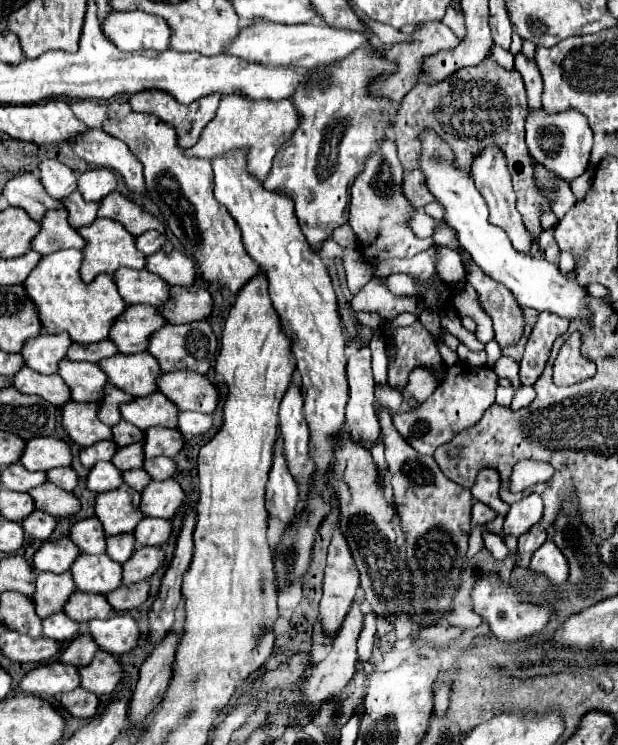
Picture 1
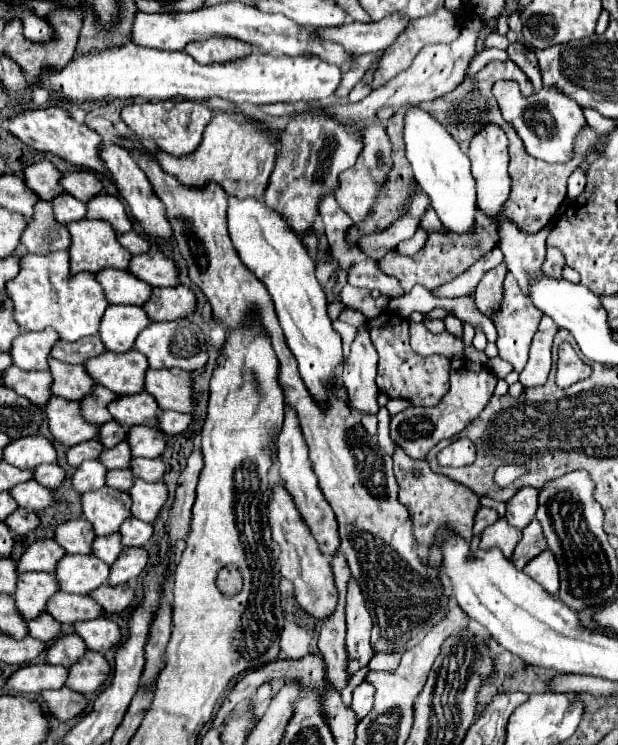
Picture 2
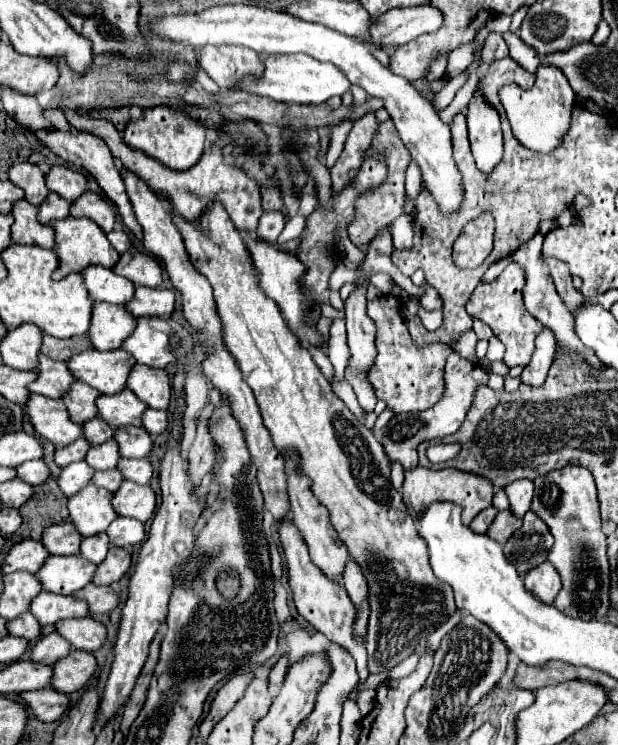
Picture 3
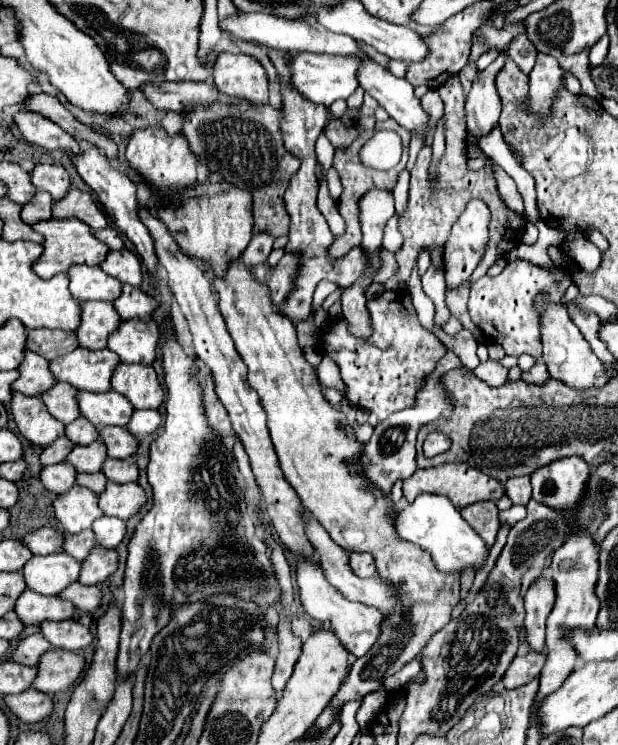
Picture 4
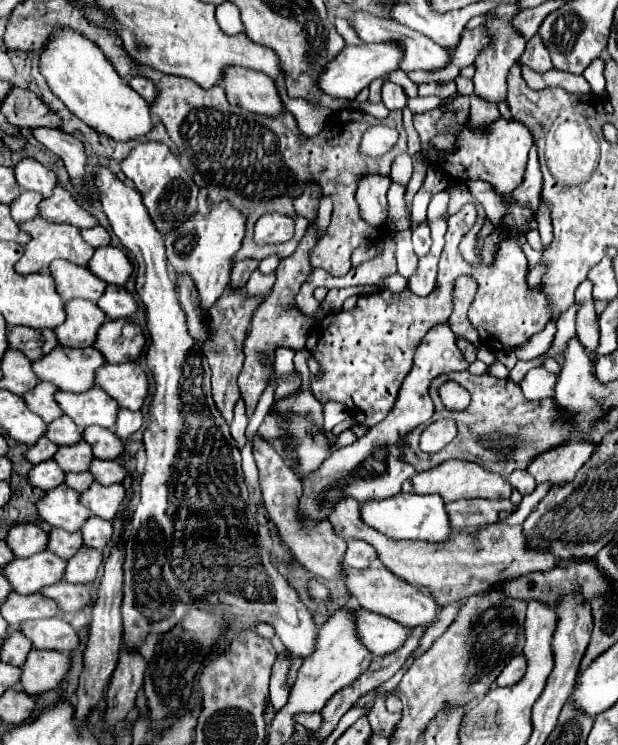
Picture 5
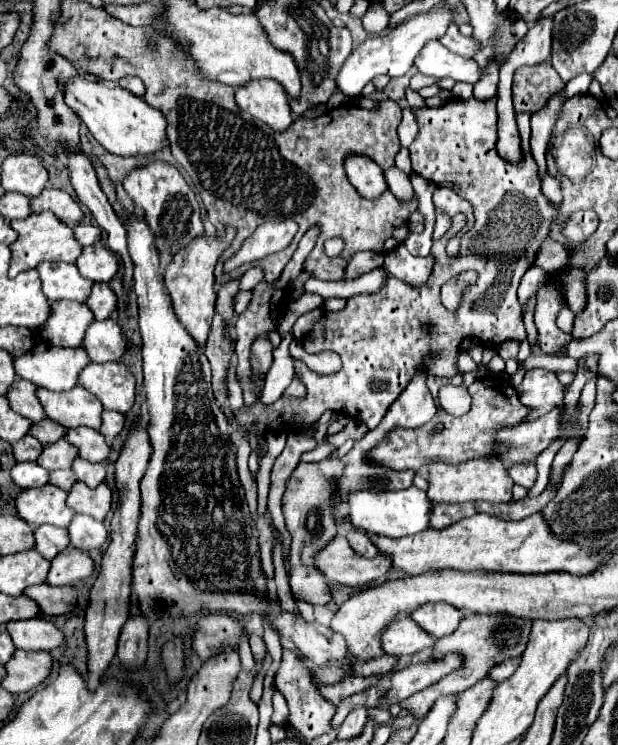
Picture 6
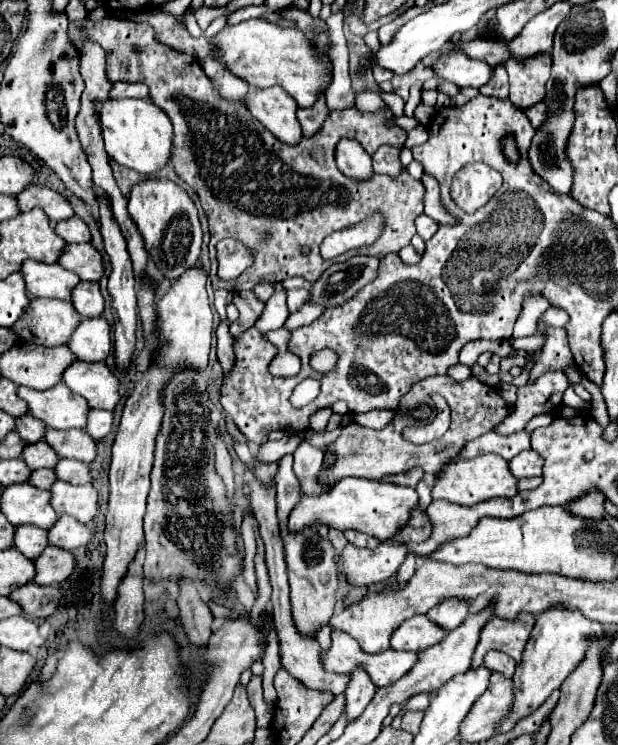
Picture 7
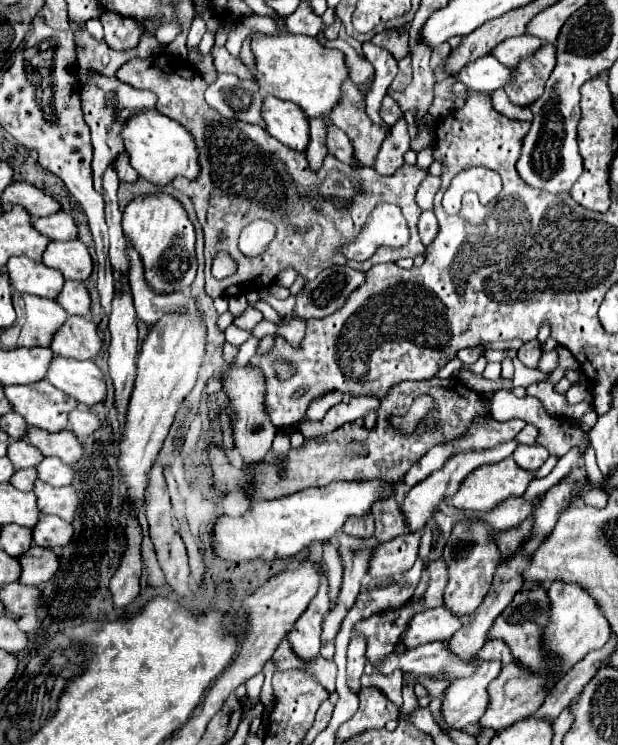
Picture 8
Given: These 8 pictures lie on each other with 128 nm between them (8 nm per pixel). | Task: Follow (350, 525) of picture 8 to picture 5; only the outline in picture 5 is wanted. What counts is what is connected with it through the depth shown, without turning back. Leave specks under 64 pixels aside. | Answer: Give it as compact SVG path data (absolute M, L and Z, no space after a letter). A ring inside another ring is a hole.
M348 540L348 550L342 560L346 566L364 570L370 566L372 560L376 560L376 550L370 544L366 544L362 540Z

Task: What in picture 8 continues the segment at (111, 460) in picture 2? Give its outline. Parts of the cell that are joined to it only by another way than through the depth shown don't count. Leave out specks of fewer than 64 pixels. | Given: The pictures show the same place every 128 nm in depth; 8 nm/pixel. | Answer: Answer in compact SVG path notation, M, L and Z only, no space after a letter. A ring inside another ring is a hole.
M16 440L8 446L8 454L6 454L10 460L12 460L12 466L16 470L20 468L30 468L30 466L36 466L44 456L32 446L28 444L28 440Z

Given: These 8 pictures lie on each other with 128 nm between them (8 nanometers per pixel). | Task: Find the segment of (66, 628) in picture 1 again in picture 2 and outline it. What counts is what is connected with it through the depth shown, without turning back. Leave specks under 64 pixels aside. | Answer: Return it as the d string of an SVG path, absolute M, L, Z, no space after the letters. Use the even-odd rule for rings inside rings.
M44 612L44 614L36 616L36 620L28 622L28 634L36 636L36 640L50 642L60 634L60 624L50 614Z

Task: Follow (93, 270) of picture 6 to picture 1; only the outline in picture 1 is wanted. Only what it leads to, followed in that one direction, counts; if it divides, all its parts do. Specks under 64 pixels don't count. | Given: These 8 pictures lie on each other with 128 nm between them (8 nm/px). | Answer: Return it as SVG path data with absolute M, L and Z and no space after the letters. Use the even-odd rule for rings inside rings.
M170 250L170 252L156 252L146 256L148 264L144 270L160 276L170 286L192 286L196 278L194 260L188 258L184 252Z

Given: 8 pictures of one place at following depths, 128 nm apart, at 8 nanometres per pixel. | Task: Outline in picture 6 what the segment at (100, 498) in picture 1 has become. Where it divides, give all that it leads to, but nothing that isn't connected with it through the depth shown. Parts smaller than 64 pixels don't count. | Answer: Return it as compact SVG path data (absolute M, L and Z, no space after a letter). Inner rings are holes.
M42 486L42 488L28 488L22 490L16 498L16 512L18 516L32 524L32 526L42 526L42 524L52 524L58 528L66 528L76 514L72 508L66 506L66 490L60 490L56 486Z

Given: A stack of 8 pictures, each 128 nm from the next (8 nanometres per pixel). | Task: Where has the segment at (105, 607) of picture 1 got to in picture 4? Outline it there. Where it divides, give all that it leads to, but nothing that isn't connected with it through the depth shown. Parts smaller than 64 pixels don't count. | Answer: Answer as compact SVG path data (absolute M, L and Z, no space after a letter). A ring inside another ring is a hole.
M24 590L16 600L14 612L28 626L28 624L40 624L44 620L70 618L74 612L74 606L58 596L42 596L32 590Z

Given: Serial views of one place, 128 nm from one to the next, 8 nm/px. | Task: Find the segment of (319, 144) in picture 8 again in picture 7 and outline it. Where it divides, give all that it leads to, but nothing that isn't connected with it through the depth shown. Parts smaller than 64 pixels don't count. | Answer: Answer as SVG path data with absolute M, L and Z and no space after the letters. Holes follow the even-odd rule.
M320 96L312 108L300 108L298 120L300 120L304 136L314 136L316 132L320 132L320 124L324 124L326 116L328 116L328 106L324 96Z

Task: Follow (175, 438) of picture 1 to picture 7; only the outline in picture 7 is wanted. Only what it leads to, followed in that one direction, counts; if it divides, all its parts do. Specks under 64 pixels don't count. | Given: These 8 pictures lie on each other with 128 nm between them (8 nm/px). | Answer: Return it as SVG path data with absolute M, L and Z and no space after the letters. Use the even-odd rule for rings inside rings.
M46 430L44 442L60 456L90 464L96 458L96 444L84 430Z

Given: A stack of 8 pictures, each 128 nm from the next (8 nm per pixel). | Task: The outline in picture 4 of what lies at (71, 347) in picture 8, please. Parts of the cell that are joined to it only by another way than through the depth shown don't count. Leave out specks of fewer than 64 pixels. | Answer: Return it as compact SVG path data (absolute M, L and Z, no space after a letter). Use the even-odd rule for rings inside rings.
M124 320L120 328L108 336L108 348L120 356L120 362L132 360L150 360L138 364L152 364L156 358L158 326L154 322Z

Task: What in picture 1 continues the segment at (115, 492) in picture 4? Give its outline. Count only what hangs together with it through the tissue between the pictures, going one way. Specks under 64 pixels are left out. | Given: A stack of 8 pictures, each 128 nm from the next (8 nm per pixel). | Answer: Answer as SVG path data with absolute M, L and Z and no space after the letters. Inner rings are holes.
M174 478L164 482L150 482L142 490L140 512L144 512L144 516L168 520L174 518L180 506L184 506L184 492Z

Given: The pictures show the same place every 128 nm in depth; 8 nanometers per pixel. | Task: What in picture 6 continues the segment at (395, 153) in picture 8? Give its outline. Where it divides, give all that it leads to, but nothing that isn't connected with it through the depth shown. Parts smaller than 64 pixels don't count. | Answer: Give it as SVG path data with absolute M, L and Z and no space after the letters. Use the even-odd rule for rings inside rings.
M417 73L411 78L409 87L414 91L419 91L423 87L431 86L437 83L437 81L438 80L435 78ZM396 166L394 168L388 168L384 170L384 178L392 190L392 194L400 200L410 200L412 198L412 184L410 184L410 178L408 174L400 172Z

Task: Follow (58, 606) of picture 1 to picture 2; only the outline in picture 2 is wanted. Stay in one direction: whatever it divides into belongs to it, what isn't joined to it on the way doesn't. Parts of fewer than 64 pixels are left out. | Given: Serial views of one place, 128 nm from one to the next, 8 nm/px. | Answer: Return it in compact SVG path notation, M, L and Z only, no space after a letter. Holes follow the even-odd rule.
M24 572L18 576L12 598L24 620L32 620L44 612L44 606L54 592L58 592L56 576L48 572Z

